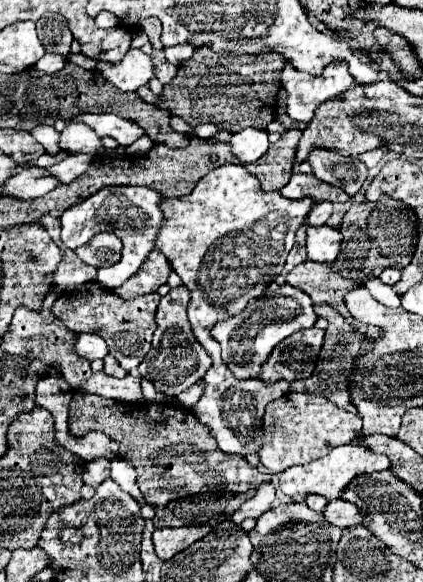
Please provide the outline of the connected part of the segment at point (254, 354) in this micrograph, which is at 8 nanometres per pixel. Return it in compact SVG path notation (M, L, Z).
M285 283L273 295L269 297L263 295L257 301L253 301L241 315L235 315L227 321L217 323L211 329L211 335L221 343L221 357L225 365L231 369L231 373L241 379L251 379L251 377L257 377L263 361L267 361L269 353L283 339L287 339L289 335L301 329L311 329L315 321L317 321L317 315L313 311L313 303L309 295Z

